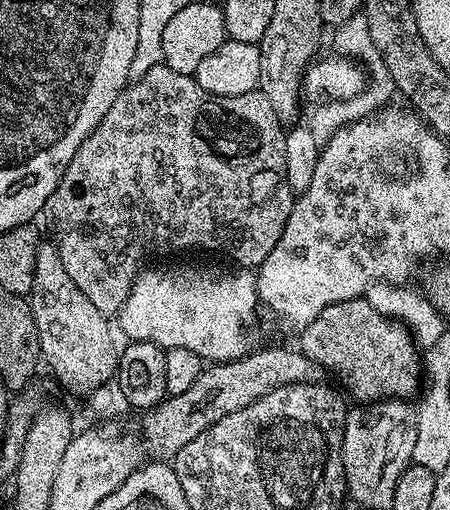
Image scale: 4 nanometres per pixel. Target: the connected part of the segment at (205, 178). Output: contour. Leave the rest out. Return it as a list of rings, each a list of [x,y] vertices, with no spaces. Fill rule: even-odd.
[[[159,65],[145,73],[140,79],[129,82],[128,86],[106,109],[106,117],[98,121],[92,130],[92,135],[82,141],[78,153],[68,162],[68,168],[60,176],[60,183],[50,193],[46,216],[48,227],[52,230],[51,242],[58,249],[58,257],[62,257],[62,265],[66,265],[66,273],[86,293],[86,301],[94,305],[106,317],[115,316],[122,309],[124,299],[130,293],[132,281],[145,266],[147,259],[155,255],[172,255],[175,251],[217,251],[228,259],[233,259],[235,266],[240,269],[259,268],[266,257],[270,257],[270,249],[278,245],[278,237],[282,237],[282,229],[286,229],[286,221],[294,210],[294,193],[286,181],[286,134],[285,124],[278,121],[278,113],[274,113],[274,105],[266,101],[263,91],[257,89],[250,93],[242,93],[238,97],[218,97],[214,93],[206,93],[202,85],[196,83],[191,75],[174,73],[174,69]],[[104,207],[120,207],[120,211],[104,211]]]

